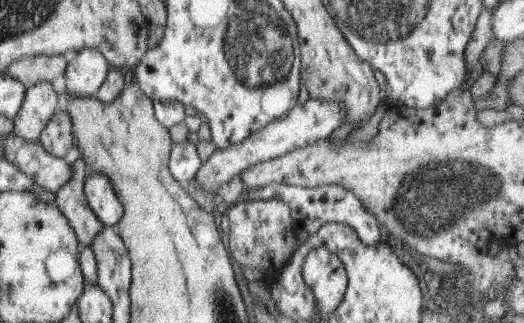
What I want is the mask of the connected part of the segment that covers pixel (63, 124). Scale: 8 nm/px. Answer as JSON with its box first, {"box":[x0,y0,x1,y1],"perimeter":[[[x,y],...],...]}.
{"box":[39,110,74,158],"perimeter":[[[65,110],[56,111],[48,120],[47,127],[39,138],[39,143],[55,157],[64,158],[74,147],[73,123],[70,114]]]}

